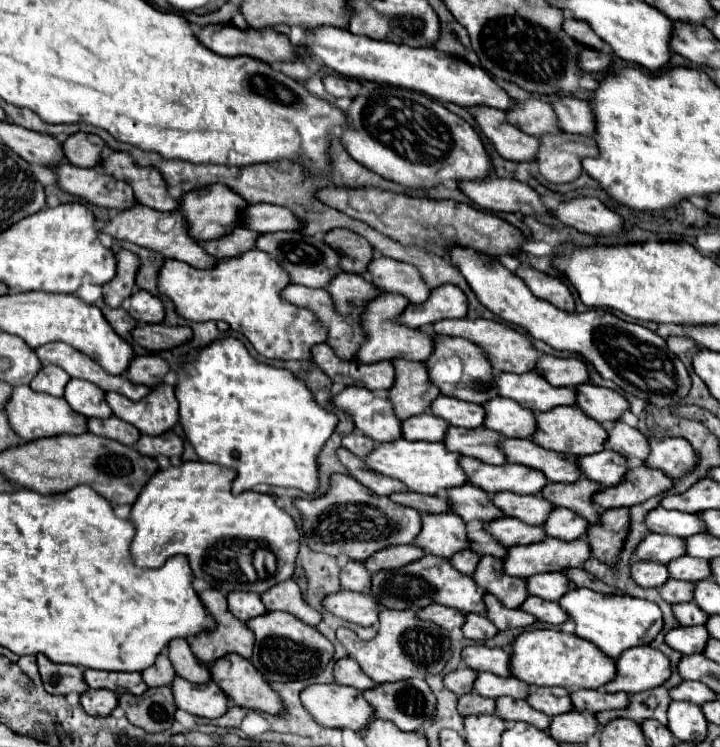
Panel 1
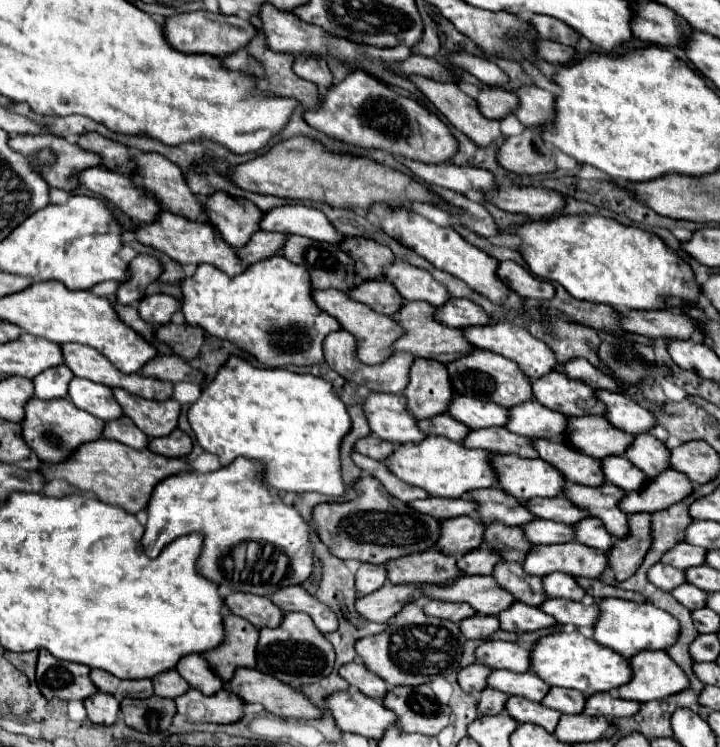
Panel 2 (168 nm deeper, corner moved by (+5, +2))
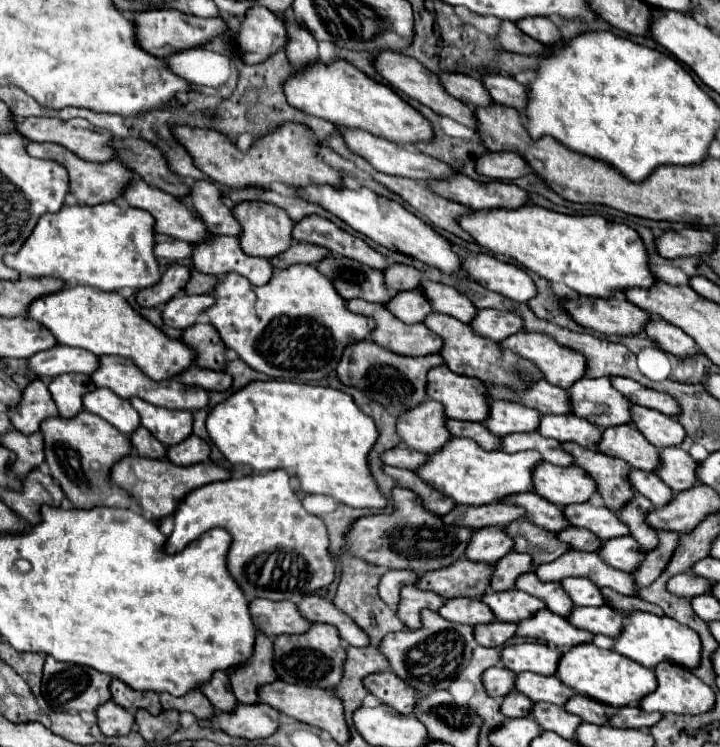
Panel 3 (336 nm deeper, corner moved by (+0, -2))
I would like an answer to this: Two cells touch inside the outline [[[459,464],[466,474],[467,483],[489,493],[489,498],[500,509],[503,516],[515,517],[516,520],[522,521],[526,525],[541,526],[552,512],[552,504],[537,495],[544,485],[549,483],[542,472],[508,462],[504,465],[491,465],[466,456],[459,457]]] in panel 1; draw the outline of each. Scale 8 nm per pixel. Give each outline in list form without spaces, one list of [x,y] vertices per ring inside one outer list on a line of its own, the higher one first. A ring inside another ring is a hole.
[[[466,456],[459,457],[459,464],[466,474],[467,483],[489,494],[509,491],[518,495],[533,495],[549,483],[542,472],[524,465],[508,462],[491,465]]]
[[[509,491],[489,494],[491,501],[505,517],[515,517],[526,525],[543,525],[553,506],[540,495],[518,495]]]

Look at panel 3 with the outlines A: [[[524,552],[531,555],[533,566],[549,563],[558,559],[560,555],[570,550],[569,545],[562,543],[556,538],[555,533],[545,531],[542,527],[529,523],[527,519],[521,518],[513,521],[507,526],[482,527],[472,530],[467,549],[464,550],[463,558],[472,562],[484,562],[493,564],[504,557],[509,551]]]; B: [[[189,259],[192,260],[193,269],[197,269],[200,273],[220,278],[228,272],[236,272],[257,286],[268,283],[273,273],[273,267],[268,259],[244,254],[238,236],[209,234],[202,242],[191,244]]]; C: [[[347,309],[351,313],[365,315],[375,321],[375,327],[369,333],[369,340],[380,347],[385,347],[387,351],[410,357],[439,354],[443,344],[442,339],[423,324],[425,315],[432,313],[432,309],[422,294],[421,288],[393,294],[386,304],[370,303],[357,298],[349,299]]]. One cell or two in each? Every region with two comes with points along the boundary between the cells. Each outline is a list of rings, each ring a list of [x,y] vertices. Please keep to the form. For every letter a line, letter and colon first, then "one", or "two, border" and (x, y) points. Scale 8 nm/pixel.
A: two, border (502, 527), (510, 537), (513, 549)
B: one
C: two, border (384, 304), (390, 312), (403, 322), (422, 323)

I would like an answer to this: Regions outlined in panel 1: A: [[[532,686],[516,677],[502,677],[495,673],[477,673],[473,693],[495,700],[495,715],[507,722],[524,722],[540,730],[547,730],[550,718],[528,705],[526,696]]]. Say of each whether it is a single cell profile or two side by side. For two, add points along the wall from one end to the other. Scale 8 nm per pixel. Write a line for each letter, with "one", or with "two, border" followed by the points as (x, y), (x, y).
A: two, border (495, 700), (502, 695), (524, 700)

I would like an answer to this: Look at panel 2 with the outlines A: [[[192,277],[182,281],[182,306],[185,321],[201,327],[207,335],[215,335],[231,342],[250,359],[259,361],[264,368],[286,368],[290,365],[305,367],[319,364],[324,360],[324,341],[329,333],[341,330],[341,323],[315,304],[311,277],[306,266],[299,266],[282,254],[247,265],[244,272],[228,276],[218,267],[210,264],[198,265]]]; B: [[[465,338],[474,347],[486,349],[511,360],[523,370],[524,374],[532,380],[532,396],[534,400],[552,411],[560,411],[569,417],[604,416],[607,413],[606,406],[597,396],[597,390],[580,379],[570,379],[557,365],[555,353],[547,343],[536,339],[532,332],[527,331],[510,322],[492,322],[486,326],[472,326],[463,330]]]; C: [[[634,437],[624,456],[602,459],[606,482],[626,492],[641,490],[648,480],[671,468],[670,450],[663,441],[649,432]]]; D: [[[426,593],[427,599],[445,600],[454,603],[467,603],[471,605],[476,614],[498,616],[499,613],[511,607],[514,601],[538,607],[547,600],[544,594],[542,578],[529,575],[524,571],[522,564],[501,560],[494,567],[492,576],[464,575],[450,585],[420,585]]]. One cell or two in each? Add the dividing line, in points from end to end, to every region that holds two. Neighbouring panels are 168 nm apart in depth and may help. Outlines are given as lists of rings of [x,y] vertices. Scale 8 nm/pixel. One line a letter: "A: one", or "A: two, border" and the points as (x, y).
A: one
B: two, border (559, 368), (545, 374), (532, 380)
C: two, border (624, 456), (637, 467), (648, 479)
D: two, border (491, 576), (504, 588), (516, 599)

